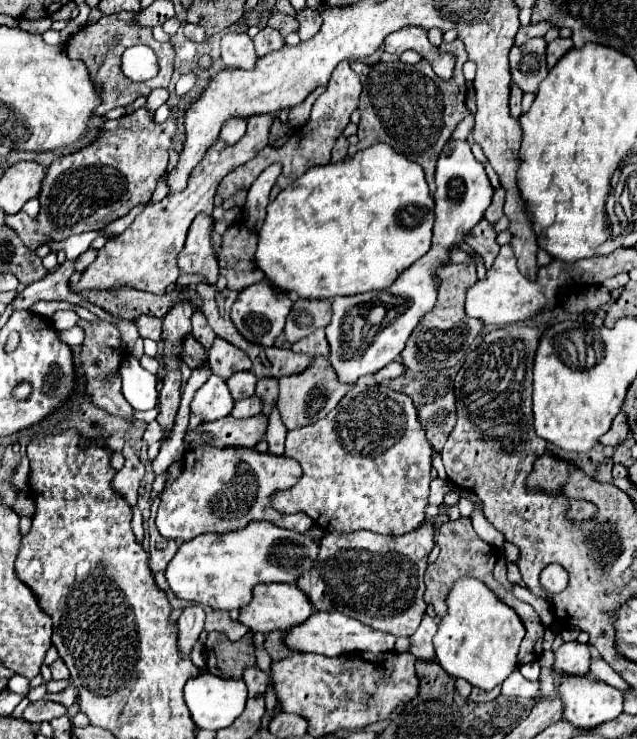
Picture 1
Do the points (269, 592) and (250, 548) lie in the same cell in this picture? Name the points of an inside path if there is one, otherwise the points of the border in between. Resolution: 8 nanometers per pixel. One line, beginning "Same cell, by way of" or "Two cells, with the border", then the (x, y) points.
Two cells, with the border (238, 610), (241, 607), (248, 605), (248, 602), (251, 602), (252, 590), (253, 587), (255, 587), (255, 585), (261, 583), (294, 583)

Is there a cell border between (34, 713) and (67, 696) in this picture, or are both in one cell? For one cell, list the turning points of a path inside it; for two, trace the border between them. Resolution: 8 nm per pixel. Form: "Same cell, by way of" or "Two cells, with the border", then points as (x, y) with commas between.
Two cells, with the border (46, 698), (49, 701), (60, 703), (61, 705), (68, 707), (70, 710)

